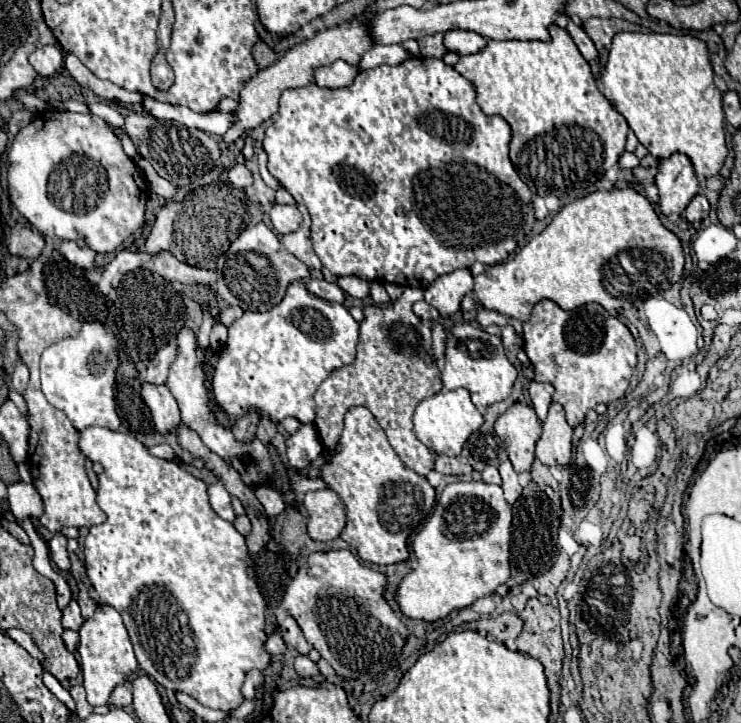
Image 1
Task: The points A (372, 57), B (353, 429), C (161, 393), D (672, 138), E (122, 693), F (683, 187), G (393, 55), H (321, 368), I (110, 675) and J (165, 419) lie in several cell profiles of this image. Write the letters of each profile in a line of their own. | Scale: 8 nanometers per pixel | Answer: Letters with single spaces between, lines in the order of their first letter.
A G
B
C J
D
E
F
H
I

